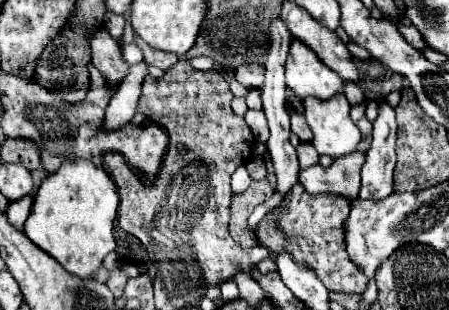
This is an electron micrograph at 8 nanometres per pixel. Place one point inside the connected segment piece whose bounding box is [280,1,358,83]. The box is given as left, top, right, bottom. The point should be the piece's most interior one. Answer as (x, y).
(322, 41)

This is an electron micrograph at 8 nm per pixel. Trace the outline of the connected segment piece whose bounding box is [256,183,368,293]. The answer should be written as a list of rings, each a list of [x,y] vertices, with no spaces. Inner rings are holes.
[[[298,183],[292,187],[288,201],[282,207],[280,217],[270,215],[262,219],[258,227],[258,243],[282,251],[288,249],[298,263],[312,267],[318,279],[334,291],[348,291],[348,293],[364,293],[368,285],[368,277],[350,261],[344,243],[344,225],[346,215],[350,211],[350,201],[340,195],[308,195],[306,189]]]

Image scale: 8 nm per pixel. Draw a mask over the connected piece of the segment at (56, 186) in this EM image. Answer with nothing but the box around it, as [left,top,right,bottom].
[24,159,118,279]

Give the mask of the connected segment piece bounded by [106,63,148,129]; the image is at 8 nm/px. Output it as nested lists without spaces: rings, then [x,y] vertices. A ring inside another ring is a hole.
[[[138,63],[138,65],[130,67],[128,77],[122,81],[120,89],[112,95],[110,105],[106,109],[108,129],[118,129],[134,117],[136,105],[138,105],[138,99],[140,99],[140,87],[142,87],[146,75],[148,75],[146,63]]]

